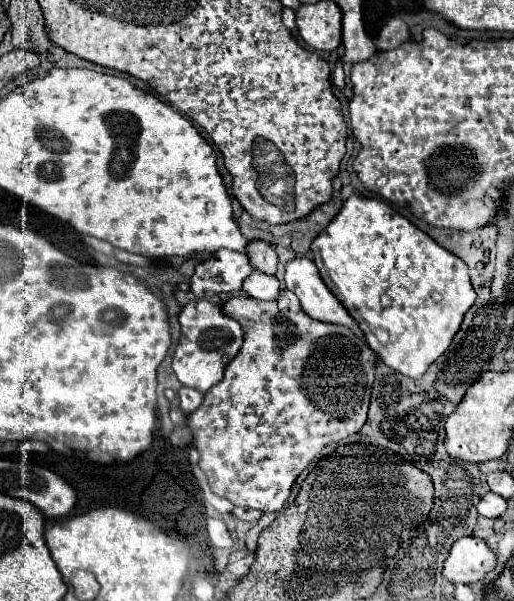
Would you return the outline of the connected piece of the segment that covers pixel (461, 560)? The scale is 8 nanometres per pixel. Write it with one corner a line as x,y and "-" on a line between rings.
469,535
459,537
453,543
449,557
445,559
443,577
453,585
479,583
495,567
497,567
497,555
489,549
487,541

